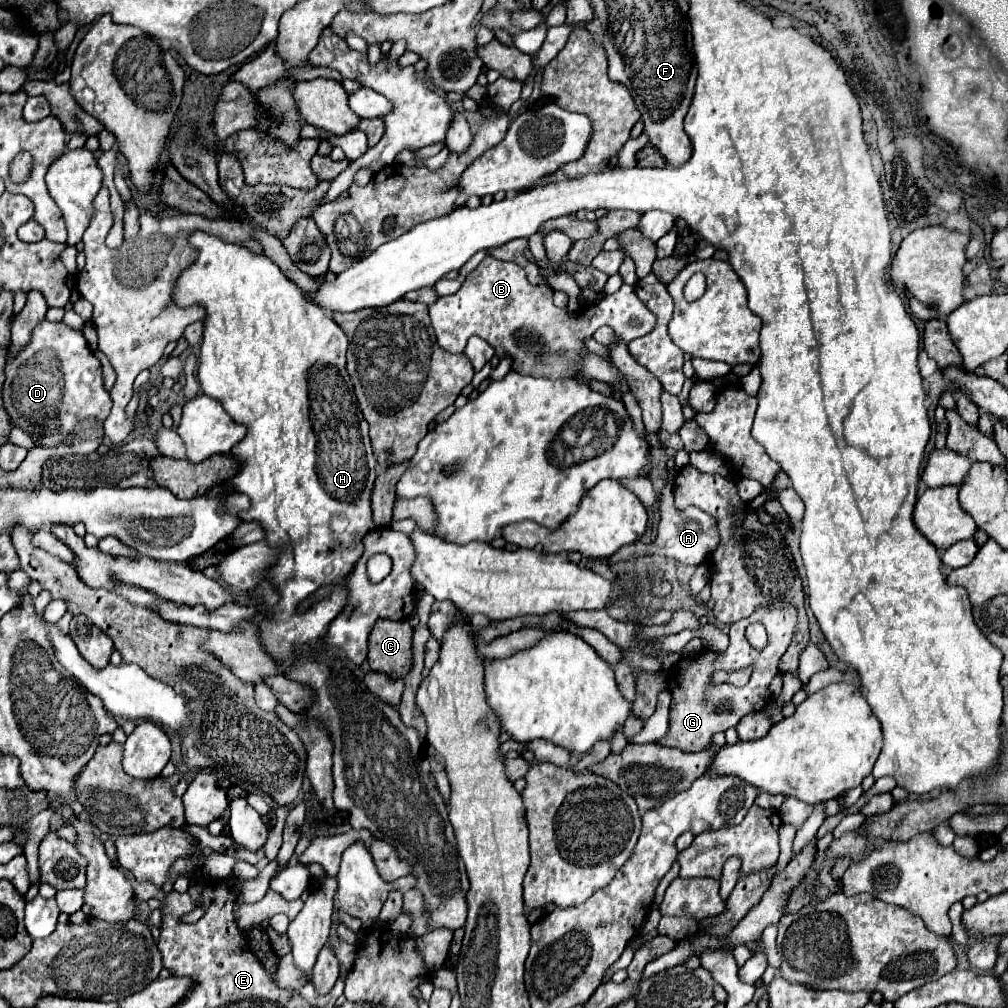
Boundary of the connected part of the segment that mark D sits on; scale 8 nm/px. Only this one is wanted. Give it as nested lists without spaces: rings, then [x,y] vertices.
[[[41,320],[31,332],[31,340],[21,350],[13,352],[7,346],[3,408],[13,426],[31,434],[37,446],[69,444],[75,436],[75,426],[95,418],[103,422],[111,410],[109,392],[103,388],[101,362],[89,350],[83,332],[67,324]]]

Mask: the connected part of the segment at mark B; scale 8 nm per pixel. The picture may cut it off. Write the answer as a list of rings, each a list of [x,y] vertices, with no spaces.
[[[485,258],[455,294],[429,304],[429,316],[437,342],[447,352],[463,352],[467,338],[479,336],[495,348],[499,358],[511,356],[513,370],[545,378],[575,376],[575,364],[581,360],[579,354],[587,352],[583,338],[593,336],[601,326],[611,326],[627,342],[647,334],[655,326],[655,316],[627,284],[619,292],[603,296],[601,302],[585,308],[581,316],[569,316],[567,310],[553,304],[551,286],[533,286],[521,266],[497,258]]]

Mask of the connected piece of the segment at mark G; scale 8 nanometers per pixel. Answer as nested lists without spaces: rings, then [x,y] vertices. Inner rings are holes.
[[[781,602],[779,606],[777,604],[771,604],[771,606],[759,606],[749,618],[743,618],[735,624],[731,624],[731,630],[729,630],[729,648],[725,652],[699,652],[699,654],[691,654],[687,658],[681,658],[679,664],[673,666],[671,670],[671,718],[669,718],[669,734],[659,742],[659,744],[665,744],[665,746],[671,746],[671,748],[681,748],[685,752],[695,752],[695,750],[703,750],[711,744],[711,736],[715,732],[725,732],[729,728],[735,728],[737,722],[749,714],[749,712],[759,712],[763,710],[765,706],[769,706],[771,702],[771,694],[769,694],[769,684],[771,680],[779,674],[779,660],[781,656],[785,654],[787,646],[791,644],[793,640],[793,634],[795,634],[795,628],[797,628],[797,610],[793,604],[789,602]],[[753,622],[761,622],[765,628],[767,628],[767,646],[763,650],[755,650],[755,648],[749,648],[747,640],[745,640],[745,628]],[[751,666],[753,672],[751,672],[751,680],[747,682],[747,686],[743,688],[737,688],[729,682],[725,684],[719,684],[715,688],[709,688],[709,676],[715,672],[715,670],[725,670],[725,672],[737,672],[741,668],[747,668]]]

